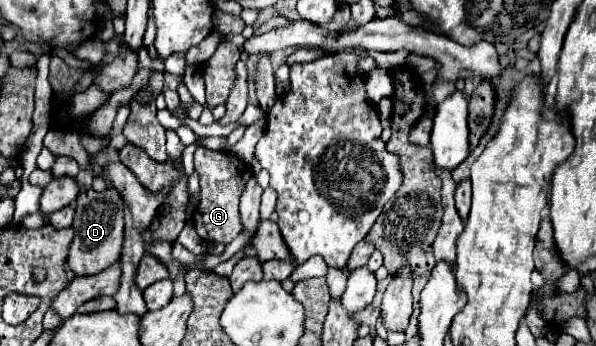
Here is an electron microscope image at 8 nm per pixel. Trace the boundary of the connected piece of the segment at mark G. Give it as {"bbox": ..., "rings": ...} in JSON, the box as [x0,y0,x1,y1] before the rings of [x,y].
{"bbox":[193,147,251,243],"rings":[[[199,147],[195,151],[195,173],[201,181],[201,201],[193,211],[193,227],[207,243],[231,243],[241,233],[239,197],[251,177],[251,167],[227,151],[211,151]]]}

